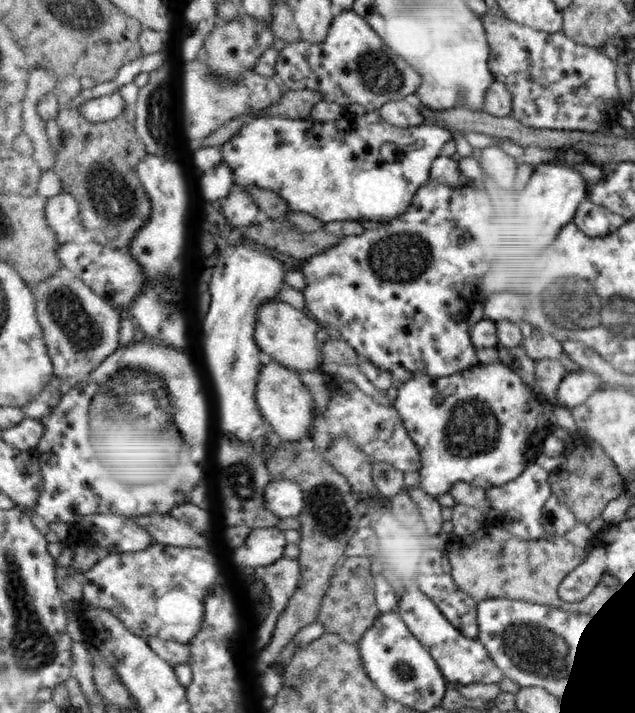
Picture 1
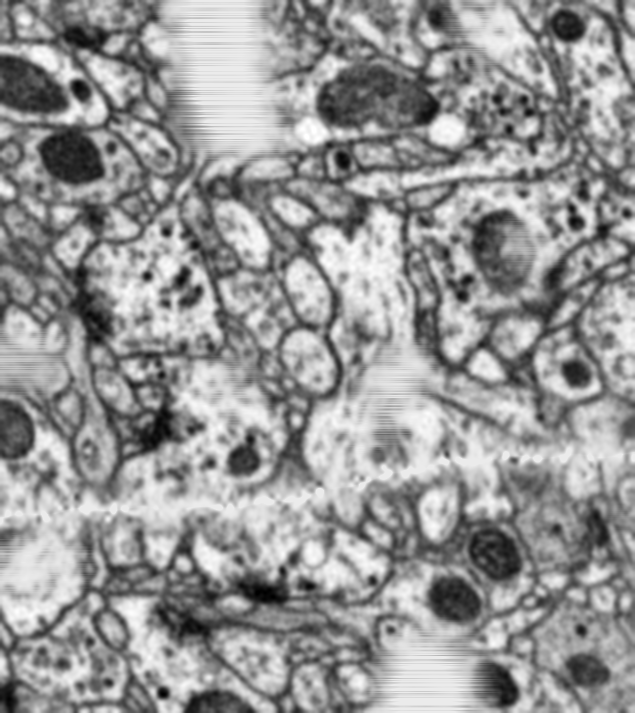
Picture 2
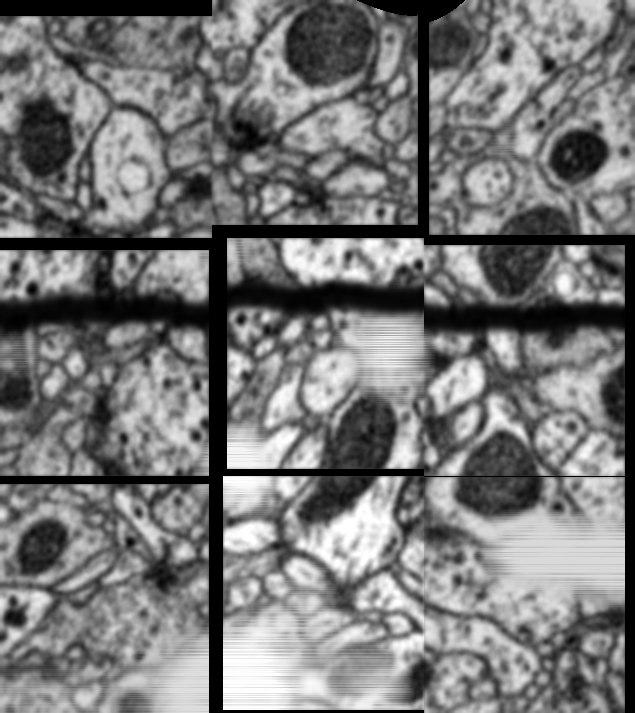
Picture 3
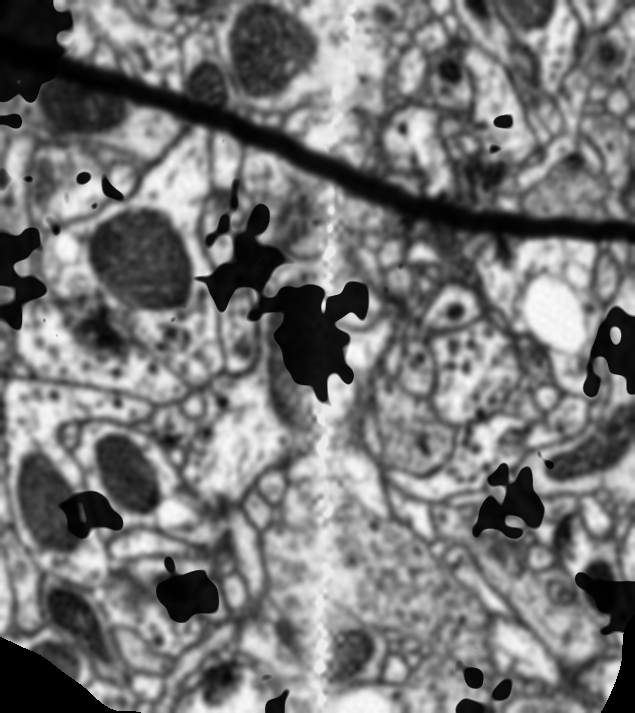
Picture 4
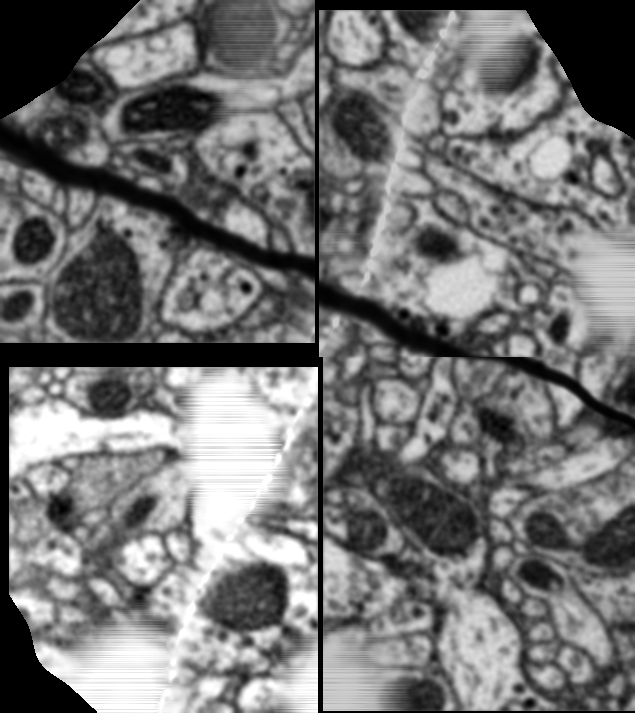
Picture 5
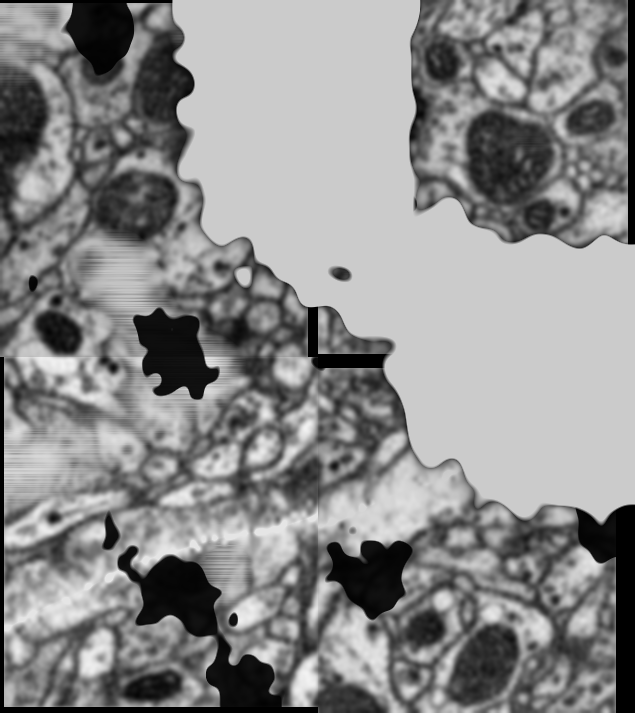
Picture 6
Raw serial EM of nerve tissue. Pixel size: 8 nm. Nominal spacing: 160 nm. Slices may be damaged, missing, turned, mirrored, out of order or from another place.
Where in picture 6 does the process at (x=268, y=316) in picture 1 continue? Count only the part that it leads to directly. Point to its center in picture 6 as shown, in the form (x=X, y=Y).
(x=293, y=367)

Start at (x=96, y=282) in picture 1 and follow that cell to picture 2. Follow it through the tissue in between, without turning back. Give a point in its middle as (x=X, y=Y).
(x=374, y=330)

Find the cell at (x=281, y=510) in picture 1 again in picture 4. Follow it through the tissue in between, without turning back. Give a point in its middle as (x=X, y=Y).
(x=359, y=473)

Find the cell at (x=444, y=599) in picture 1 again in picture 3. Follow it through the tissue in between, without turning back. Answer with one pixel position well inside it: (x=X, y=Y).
(x=128, y=564)

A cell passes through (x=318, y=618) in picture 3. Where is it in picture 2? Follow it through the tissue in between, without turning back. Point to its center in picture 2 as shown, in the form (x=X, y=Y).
(x=371, y=154)

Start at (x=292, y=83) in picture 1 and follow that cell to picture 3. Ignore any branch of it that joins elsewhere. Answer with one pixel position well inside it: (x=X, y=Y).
(x=347, y=125)

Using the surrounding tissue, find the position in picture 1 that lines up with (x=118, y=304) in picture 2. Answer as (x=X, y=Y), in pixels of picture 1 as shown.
(x=499, y=429)

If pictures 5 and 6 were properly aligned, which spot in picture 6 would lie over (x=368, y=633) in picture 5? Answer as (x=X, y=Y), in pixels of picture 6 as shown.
(x=420, y=548)

